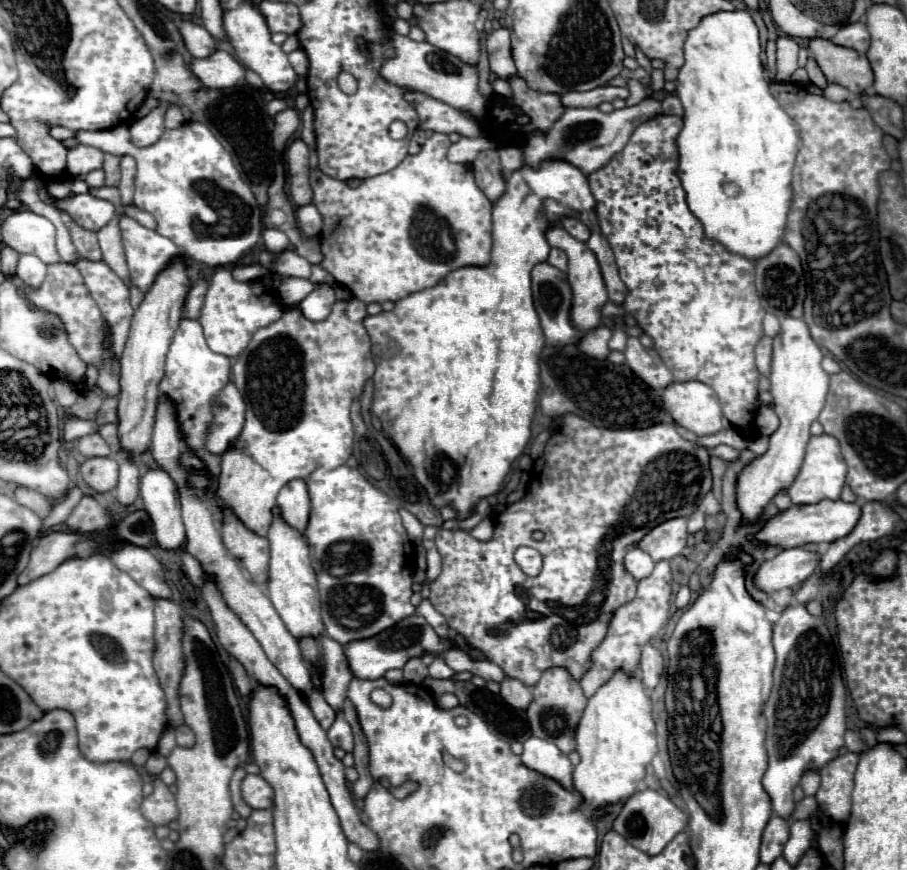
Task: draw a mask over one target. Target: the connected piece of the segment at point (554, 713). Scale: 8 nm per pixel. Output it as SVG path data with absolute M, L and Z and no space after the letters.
M550 667L542 673L540 681L536 685L532 685L532 695L534 695L534 699L526 709L532 733L542 739L552 739L564 753L574 751L576 749L574 731L576 731L580 717L584 713L584 707L586 707L586 695L584 695L580 683L570 675L570 671L566 667Z

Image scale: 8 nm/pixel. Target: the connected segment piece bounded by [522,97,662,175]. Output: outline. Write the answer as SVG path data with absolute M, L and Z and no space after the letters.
M652 97L644 99L642 103L638 103L638 105L634 105L634 107L624 107L624 109L612 111L612 113L602 113L602 111L596 109L596 107L594 107L594 109L566 109L566 111L564 111L564 117L560 117L560 121L556 121L556 125L552 127L552 133L548 133L548 137L540 137L540 133L532 133L532 137L528 137L528 141L524 141L524 145L522 145L524 161L526 161L530 167L536 167L536 165L540 165L540 161L544 161L544 159L564 159L564 161L576 165L578 169L582 169L586 175L590 175L592 171L604 167L604 165L612 159L612 155L616 155L616 153L620 153L620 149L624 149L624 145L628 143L632 131L634 131L640 123L648 121L648 119L652 119L652 117L656 117L656 115L660 115L660 111L662 111L662 109L660 109L660 101L656 101L656 99L652 99Z

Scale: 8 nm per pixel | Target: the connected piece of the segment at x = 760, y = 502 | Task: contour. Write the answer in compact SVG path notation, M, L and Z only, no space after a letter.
M786 317L782 321L780 333L774 337L774 353L772 353L772 371L770 371L770 393L772 393L772 409L780 419L780 427L768 437L768 451L754 457L740 473L736 481L736 505L742 513L742 525L756 525L764 515L764 509L774 501L774 497L796 481L802 461L804 449L810 441L810 425L818 419L820 409L824 407L824 399L828 393L828 373L822 369L822 351L812 341L808 325L802 319Z

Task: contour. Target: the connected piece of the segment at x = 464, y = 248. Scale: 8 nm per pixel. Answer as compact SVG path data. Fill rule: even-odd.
M434 133L422 145L420 153L416 153L412 157L406 157L396 169L392 169L388 173L382 173L382 175L376 175L376 177L370 177L370 179L364 179L358 187L350 187L344 181L338 181L334 177L328 177L320 169L312 169L310 171L310 185L312 185L312 191L314 191L312 203L318 207L318 211L322 215L322 221L324 221L322 223L322 231L320 231L320 245L322 245L322 261L320 261L320 267L326 269L336 279L336 283L342 285L344 289L348 289L354 297L360 297L360 301L364 301L364 303L398 301L398 299L408 297L410 293L416 293L416 291L424 291L428 287L434 287L440 279L444 279L450 271L454 271L458 267L464 267L464 265L488 265L490 263L490 249L492 249L492 233L490 233L490 229L492 229L492 203L478 189L476 179L474 179L474 173L470 173L470 169L466 165L462 165L462 163L450 163L446 159L446 149L450 145L452 143L450 143L448 135Z

